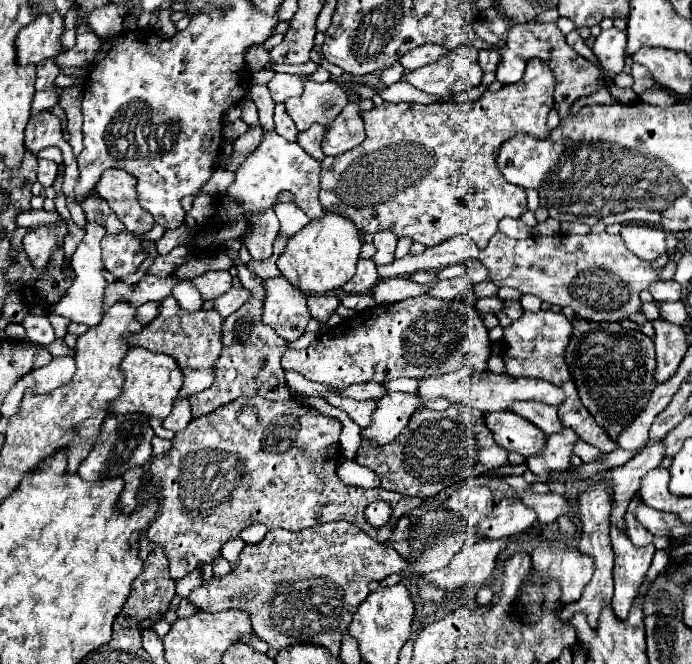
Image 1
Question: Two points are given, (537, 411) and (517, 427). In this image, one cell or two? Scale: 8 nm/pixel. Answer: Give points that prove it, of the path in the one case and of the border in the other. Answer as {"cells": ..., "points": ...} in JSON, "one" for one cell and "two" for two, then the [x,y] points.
{"cells":"two","points":[[508,410],[522,416],[537,428],[540,428],[546,435]]}

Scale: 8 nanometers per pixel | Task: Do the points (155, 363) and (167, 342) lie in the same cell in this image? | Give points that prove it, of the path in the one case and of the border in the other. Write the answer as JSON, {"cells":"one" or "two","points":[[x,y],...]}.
{"cells":"two","points":[[132,347],[142,346],[153,352],[165,353],[175,357],[184,374],[184,382],[179,390],[179,395]]}

